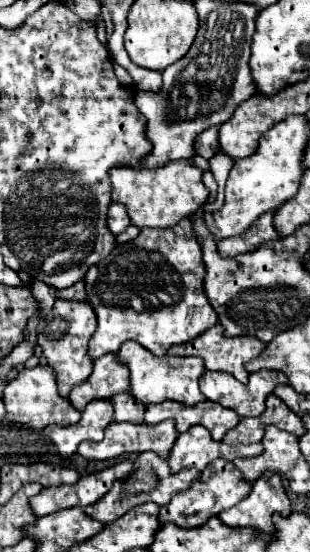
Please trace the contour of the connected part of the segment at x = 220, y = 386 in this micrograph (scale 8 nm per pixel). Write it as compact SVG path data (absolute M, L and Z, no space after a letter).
M206 371L200 379L200 391L208 401L236 411L240 417L258 417L264 411L266 397L278 383L288 383L286 375L278 371L258 371L250 381L238 383L232 375L220 371Z

